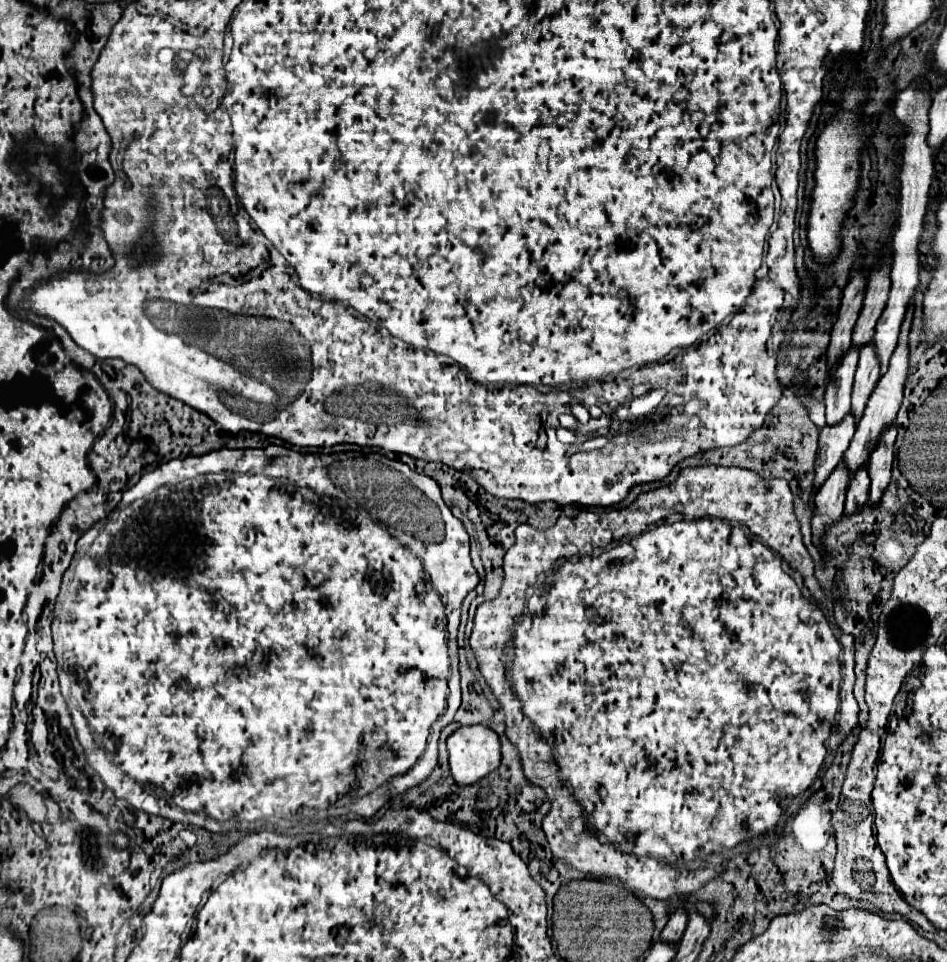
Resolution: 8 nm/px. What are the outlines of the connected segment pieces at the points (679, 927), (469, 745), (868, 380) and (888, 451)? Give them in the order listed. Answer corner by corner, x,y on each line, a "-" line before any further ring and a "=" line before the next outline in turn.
678,908
670,914
670,920
666,924
666,928
662,930
662,940
664,942
678,942
686,930
688,924
688,912
684,908
=
484,724
458,728
448,736
450,770
460,786
468,786
500,766
500,740
=
866,344
860,350
854,392
852,392
852,416
854,416
856,424
860,422
860,416
864,414
864,404
868,402
872,388
876,388
878,378
880,378
880,362
876,358
876,348
874,348
874,344
=
896,426
884,432
878,448
870,456
870,464
868,464
868,476
870,476
868,502
870,504
878,504
880,496
884,494
884,488
888,488
888,480
892,474
892,462
894,462
894,442
896,442

